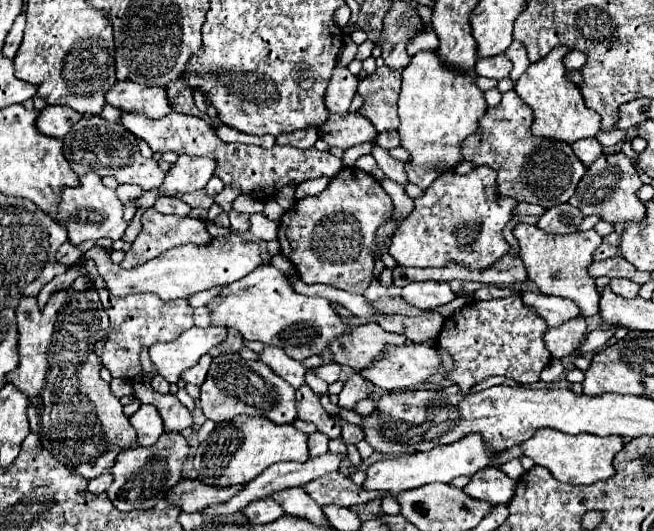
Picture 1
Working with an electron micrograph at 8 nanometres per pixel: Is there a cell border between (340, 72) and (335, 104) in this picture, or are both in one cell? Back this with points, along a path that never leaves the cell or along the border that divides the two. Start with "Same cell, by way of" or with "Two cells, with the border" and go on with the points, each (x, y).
Same cell, by way of (336, 88)

